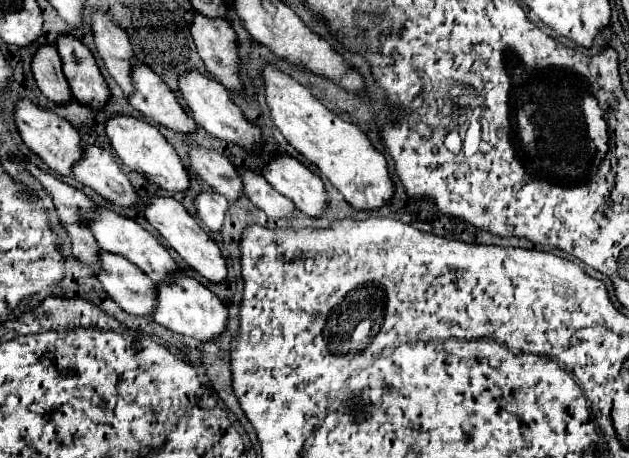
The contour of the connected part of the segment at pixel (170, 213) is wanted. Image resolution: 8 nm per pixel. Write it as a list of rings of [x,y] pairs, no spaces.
[[[146,197],[144,201],[144,219],[166,239],[166,243],[178,251],[178,255],[194,269],[198,271],[202,277],[206,277],[208,281],[224,281],[226,279],[226,261],[216,245],[216,241],[212,237],[208,237],[204,233],[204,229],[196,223],[194,217],[188,215],[188,211],[182,207],[182,203],[178,203],[174,197]]]

